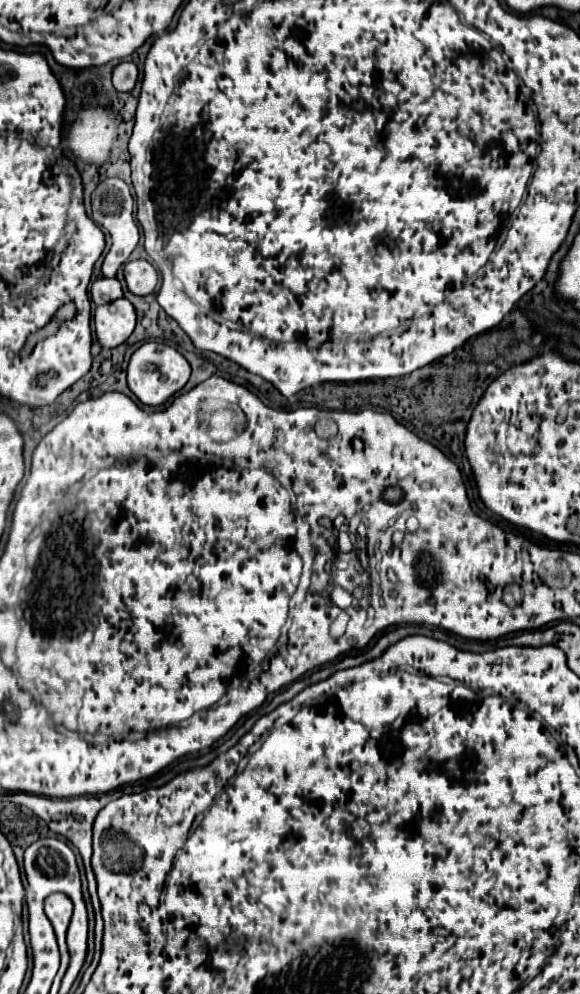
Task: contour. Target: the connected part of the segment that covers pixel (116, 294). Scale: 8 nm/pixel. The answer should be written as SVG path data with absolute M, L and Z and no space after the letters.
M102 277L102 279L94 281L94 285L90 289L90 295L92 295L94 305L106 305L106 303L112 303L112 301L122 297L122 287L120 287L118 279Z

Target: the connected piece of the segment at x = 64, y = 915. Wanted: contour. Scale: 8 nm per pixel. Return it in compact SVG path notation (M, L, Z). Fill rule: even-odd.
M52 893L46 899L46 915L54 925L56 937L58 937L58 945L60 945L60 953L62 953L62 969L68 967L70 963L70 953L66 947L66 929L70 925L70 917L72 917L72 901L68 895L64 893Z

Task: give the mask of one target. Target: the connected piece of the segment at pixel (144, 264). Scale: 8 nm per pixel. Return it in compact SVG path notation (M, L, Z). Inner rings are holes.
M128 261L124 265L124 279L134 295L150 295L158 283L156 269L148 261Z

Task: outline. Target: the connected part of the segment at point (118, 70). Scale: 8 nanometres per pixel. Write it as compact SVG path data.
M122 61L120 65L114 67L114 73L112 73L112 83L114 83L114 89L120 91L120 93L130 93L136 85L136 79L138 79L138 69L134 63L130 61Z

